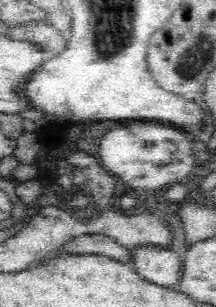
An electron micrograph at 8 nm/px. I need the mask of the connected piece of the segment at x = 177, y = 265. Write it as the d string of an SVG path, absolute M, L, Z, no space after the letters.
M147 246L131 252L135 270L155 285L174 289L184 278L182 254L177 254L171 248Z

